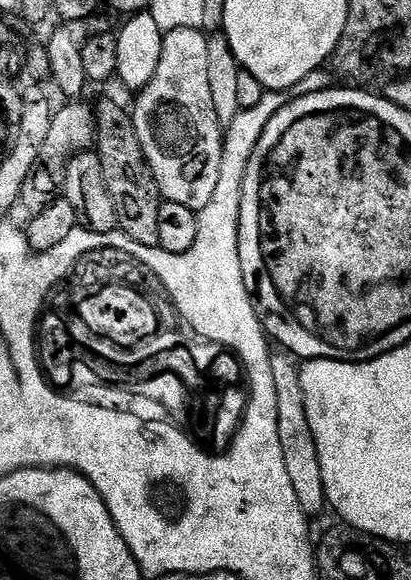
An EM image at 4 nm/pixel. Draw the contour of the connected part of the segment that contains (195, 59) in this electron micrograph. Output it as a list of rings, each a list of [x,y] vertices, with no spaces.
[[[179,29],[164,34],[162,59],[158,59],[158,71],[145,89],[135,94],[136,106],[130,112],[134,131],[138,131],[138,143],[144,152],[146,163],[160,188],[164,201],[182,203],[197,211],[204,209],[214,196],[218,184],[218,171],[222,171],[222,147],[225,126],[220,124],[218,111],[214,111],[214,98],[208,77],[208,37],[198,29]]]

